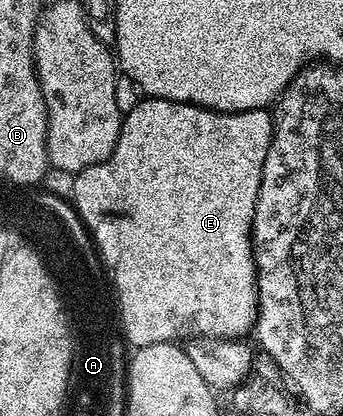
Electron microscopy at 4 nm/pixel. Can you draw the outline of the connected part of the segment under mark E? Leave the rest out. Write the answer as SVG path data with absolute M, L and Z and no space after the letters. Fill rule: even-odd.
M145 97L134 107L133 110L124 114L121 122L121 130L119 131L119 139L115 151L111 151L111 155L107 159L103 159L103 163L95 163L91 167L87 167L81 173L76 174L72 178L73 181L73 197L71 196L71 204L76 210L78 216L81 217L82 223L86 226L89 236L103 262L104 268L111 274L111 285L117 288L116 308L121 308L121 328L124 340L130 346L142 349L148 345L155 343L163 343L164 341L180 342L180 337L184 339L195 337L215 337L218 339L241 339L244 333L254 328L257 320L257 264L253 261L253 220L255 219L255 203L259 199L259 183L263 175L263 159L267 159L267 151L271 145L273 138L273 114L269 109L252 109L251 111L239 111L238 113L220 113L214 109L208 109L202 105L192 105L191 103L179 103L171 99L159 99L158 97Z

